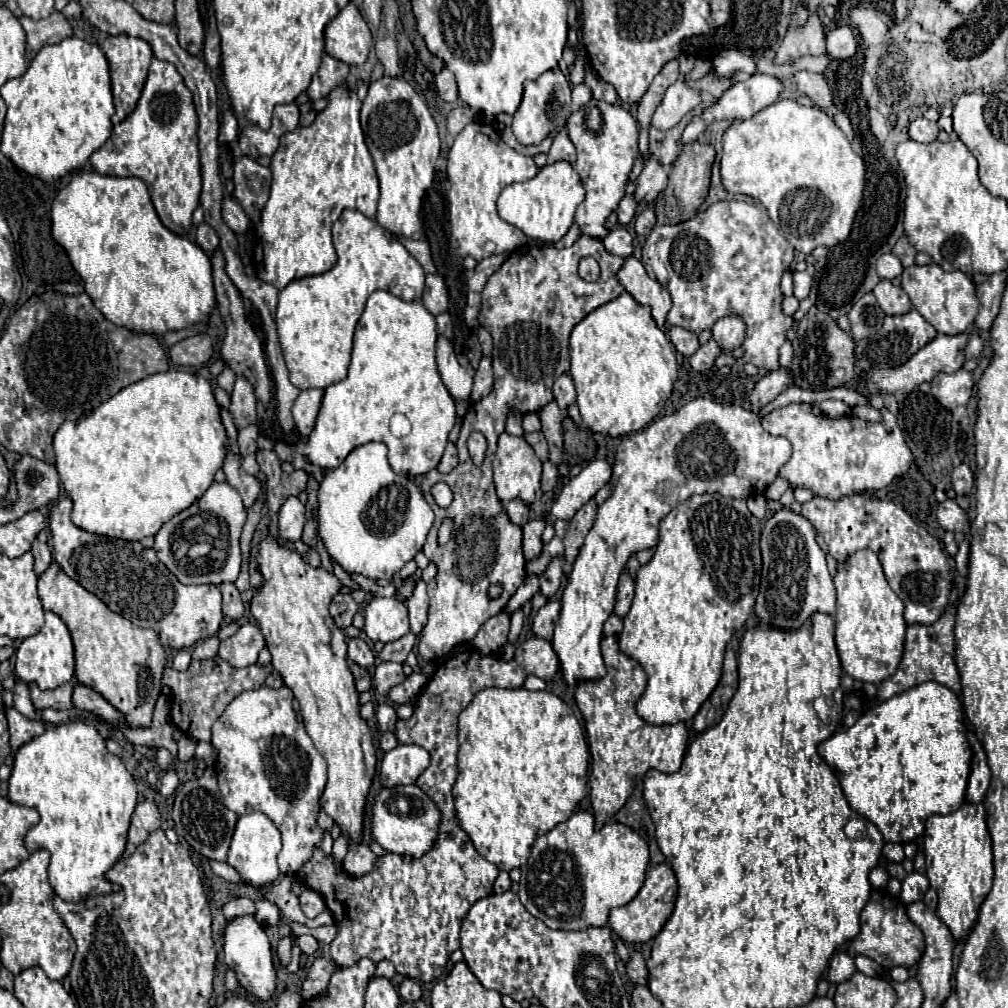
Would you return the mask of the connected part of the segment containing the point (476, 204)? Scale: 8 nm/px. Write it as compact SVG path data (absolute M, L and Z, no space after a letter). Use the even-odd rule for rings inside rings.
M472 122L454 138L448 152L448 216L451 240L459 256L472 256L480 262L492 254L512 252L516 246L528 240L524 232L498 216L496 200L504 186L530 180L536 176L536 172L538 168L534 158L512 150L488 124Z

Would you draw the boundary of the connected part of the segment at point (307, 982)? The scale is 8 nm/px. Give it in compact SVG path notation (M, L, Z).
M322 956L314 960L312 966L306 970L306 978L302 982L302 998L310 1000L318 996L328 986L328 980L334 970L336 970L336 964L332 960L322 958Z

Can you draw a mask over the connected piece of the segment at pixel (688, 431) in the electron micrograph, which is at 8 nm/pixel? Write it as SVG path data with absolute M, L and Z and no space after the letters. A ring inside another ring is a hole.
M708 398L690 400L672 416L654 420L644 430L628 434L620 440L616 460L612 466L614 474L610 478L614 492L600 506L594 526L588 532L580 548L580 554L572 566L568 584L562 594L560 620L552 638L552 648L560 660L562 680L566 682L570 690L574 690L580 682L598 680L606 676L606 668L604 668L604 660L600 652L600 640L602 640L602 626L614 610L618 576L624 570L630 554L642 548L652 548L658 542L660 520L696 492L698 494L722 494L722 496L740 498L740 500L746 500L752 494L762 494L766 486L774 482L780 466L786 464L788 458L790 458L790 442L786 442L786 438L766 434L766 430L762 430L758 414L754 414L752 410L744 410L742 406L720 404Z

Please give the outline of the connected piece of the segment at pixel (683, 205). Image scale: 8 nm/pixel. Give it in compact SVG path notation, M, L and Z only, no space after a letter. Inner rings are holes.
M692 142L690 146L684 146L682 154L676 158L676 162L672 166L672 172L668 178L668 188L664 190L664 194L660 194L656 198L654 210L656 210L658 224L680 224L680 222L690 220L698 212L698 208L702 206L702 202L706 200L706 194L708 194L712 164L714 164L714 148L710 144ZM672 196L676 198L676 204L674 204Z

